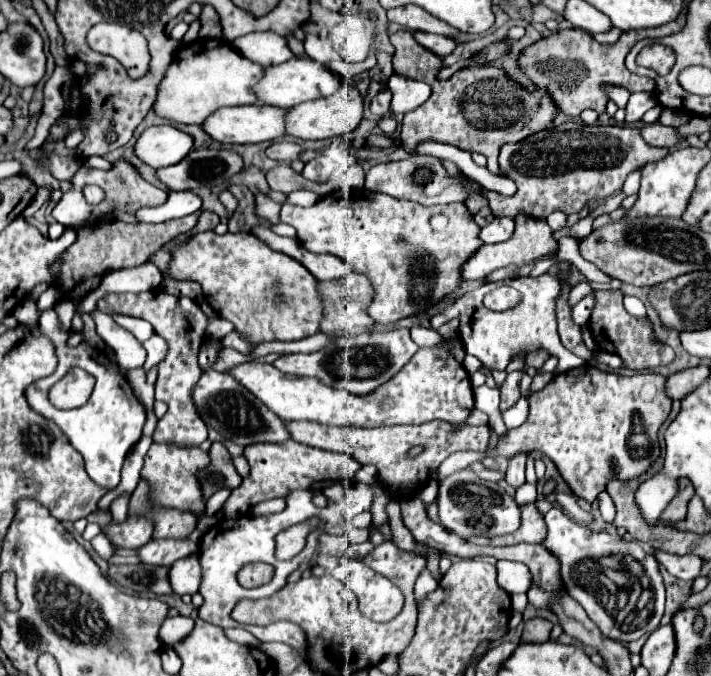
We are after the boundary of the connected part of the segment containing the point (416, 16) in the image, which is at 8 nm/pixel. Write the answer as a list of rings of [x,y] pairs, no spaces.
[[[399,6],[399,8],[391,8],[387,10],[387,18],[391,22],[397,22],[401,24],[403,28],[407,30],[423,30],[423,32],[433,32],[433,34],[443,34],[443,36],[459,36],[461,32],[453,26],[449,26],[447,22],[431,16],[429,12],[425,12],[423,8],[419,6]]]

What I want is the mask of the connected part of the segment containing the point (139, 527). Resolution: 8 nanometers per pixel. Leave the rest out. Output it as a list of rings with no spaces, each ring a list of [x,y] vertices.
[[[97,510],[89,514],[87,520],[97,522],[101,528],[105,528],[109,540],[121,548],[139,548],[151,540],[151,532],[153,532],[153,524],[145,518],[133,518],[133,520],[125,520],[123,524],[113,524],[109,514]]]

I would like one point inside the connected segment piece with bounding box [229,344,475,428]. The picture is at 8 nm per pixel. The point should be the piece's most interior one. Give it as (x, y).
(429, 388)

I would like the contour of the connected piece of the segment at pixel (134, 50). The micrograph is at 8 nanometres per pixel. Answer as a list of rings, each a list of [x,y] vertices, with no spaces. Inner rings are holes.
[[[97,24],[89,30],[87,40],[93,50],[119,60],[131,78],[139,78],[147,72],[149,52],[143,48],[145,38],[141,32],[121,24]]]

